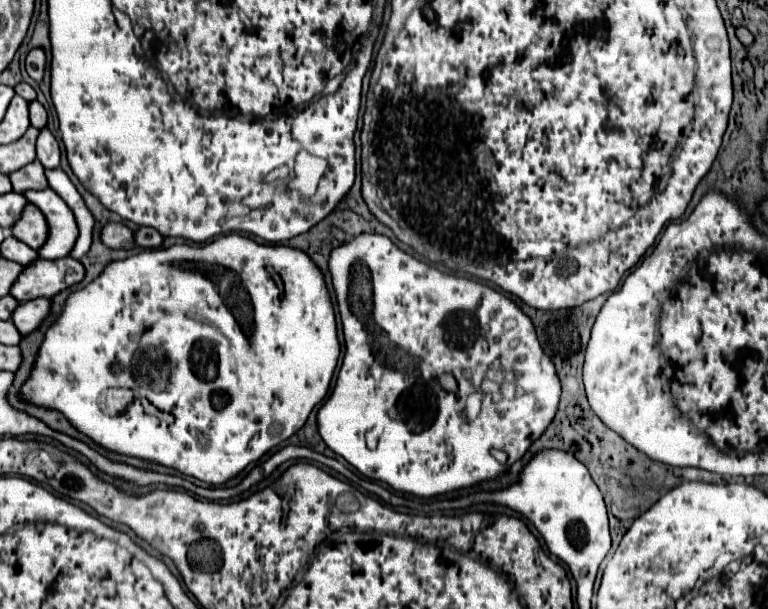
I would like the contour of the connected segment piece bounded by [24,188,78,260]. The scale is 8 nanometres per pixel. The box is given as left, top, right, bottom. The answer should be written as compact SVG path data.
M52 188L38 190L38 192L30 190L30 192L24 192L24 196L34 206L38 206L48 220L50 234L48 234L46 244L38 250L40 258L58 260L58 258L68 256L78 236L78 226L76 226L74 214L68 208L68 204Z

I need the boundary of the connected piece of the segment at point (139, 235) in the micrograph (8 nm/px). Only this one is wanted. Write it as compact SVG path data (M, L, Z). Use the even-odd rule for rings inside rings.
M138 228L136 232L136 244L142 248L158 248L162 244L162 234L154 228Z

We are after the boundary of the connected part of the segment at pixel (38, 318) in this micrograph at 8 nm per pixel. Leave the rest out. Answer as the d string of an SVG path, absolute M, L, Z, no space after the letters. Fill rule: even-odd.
M48 298L28 300L28 302L20 304L20 306L14 310L12 320L14 320L16 328L26 336L26 334L34 332L36 328L40 328L40 324L48 318L50 306L52 306L52 300L48 300Z

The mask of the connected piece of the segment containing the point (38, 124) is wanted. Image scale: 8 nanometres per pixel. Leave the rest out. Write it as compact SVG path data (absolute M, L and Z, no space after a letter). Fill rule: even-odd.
M36 100L30 102L30 122L38 130L42 130L46 126L46 122L48 122L48 116L46 116L44 106L40 102L36 102Z

